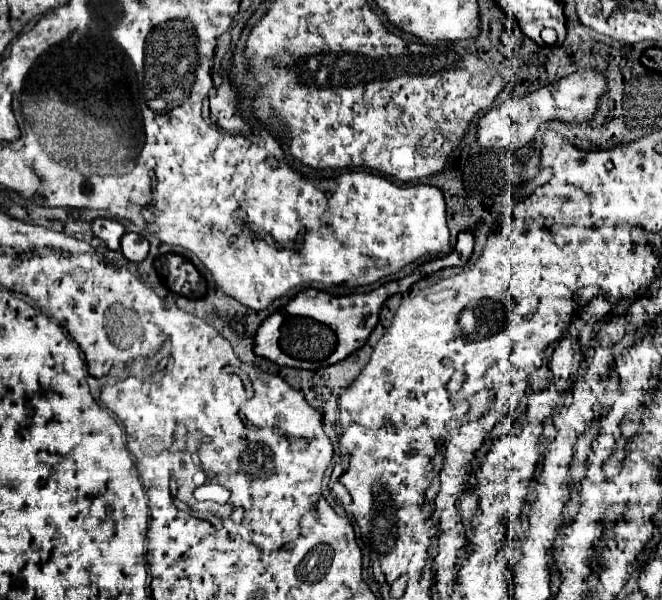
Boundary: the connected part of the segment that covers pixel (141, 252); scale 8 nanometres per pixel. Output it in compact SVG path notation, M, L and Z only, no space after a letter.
M127 232L127 234L121 238L121 252L125 254L127 260L131 260L131 262L141 262L141 260L145 260L145 256L149 254L149 242L147 242L145 238L141 238L139 234Z

